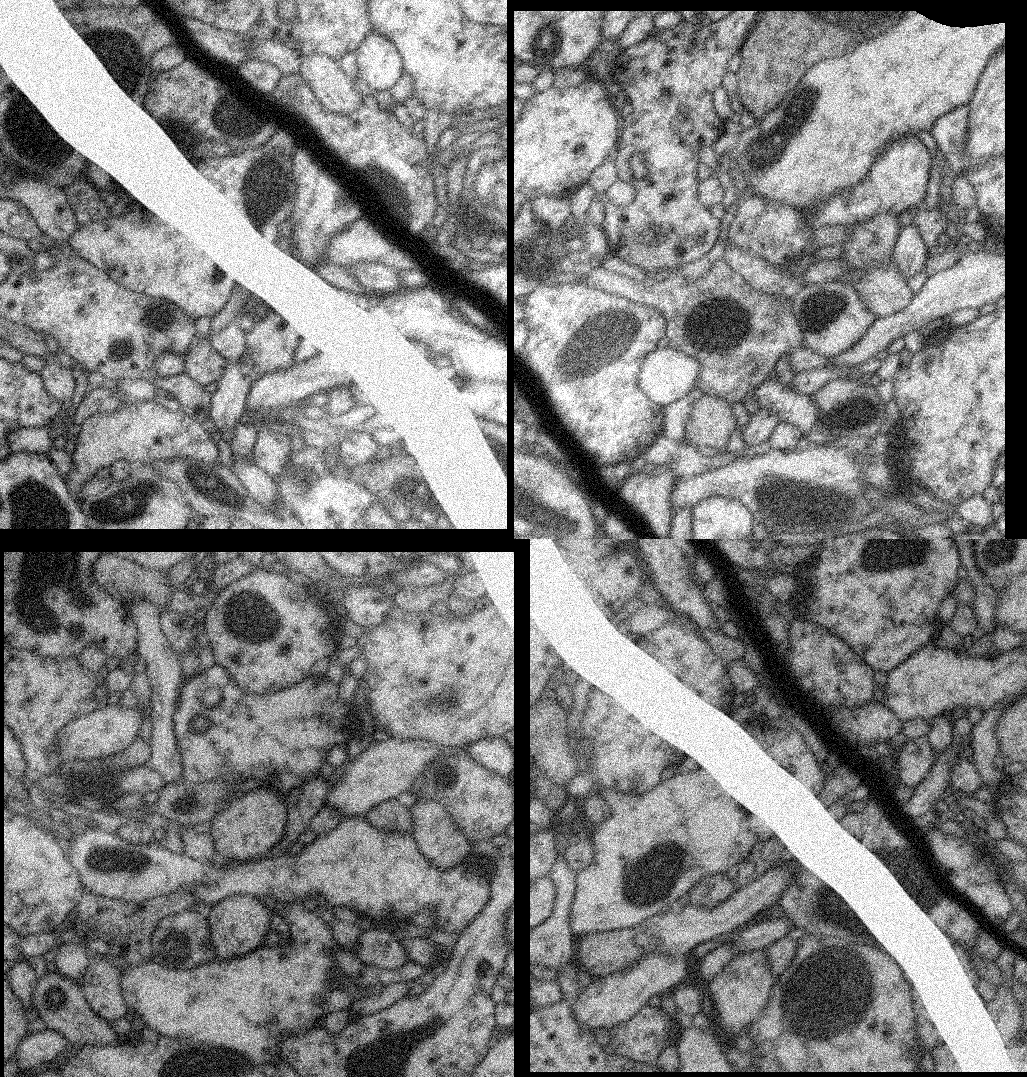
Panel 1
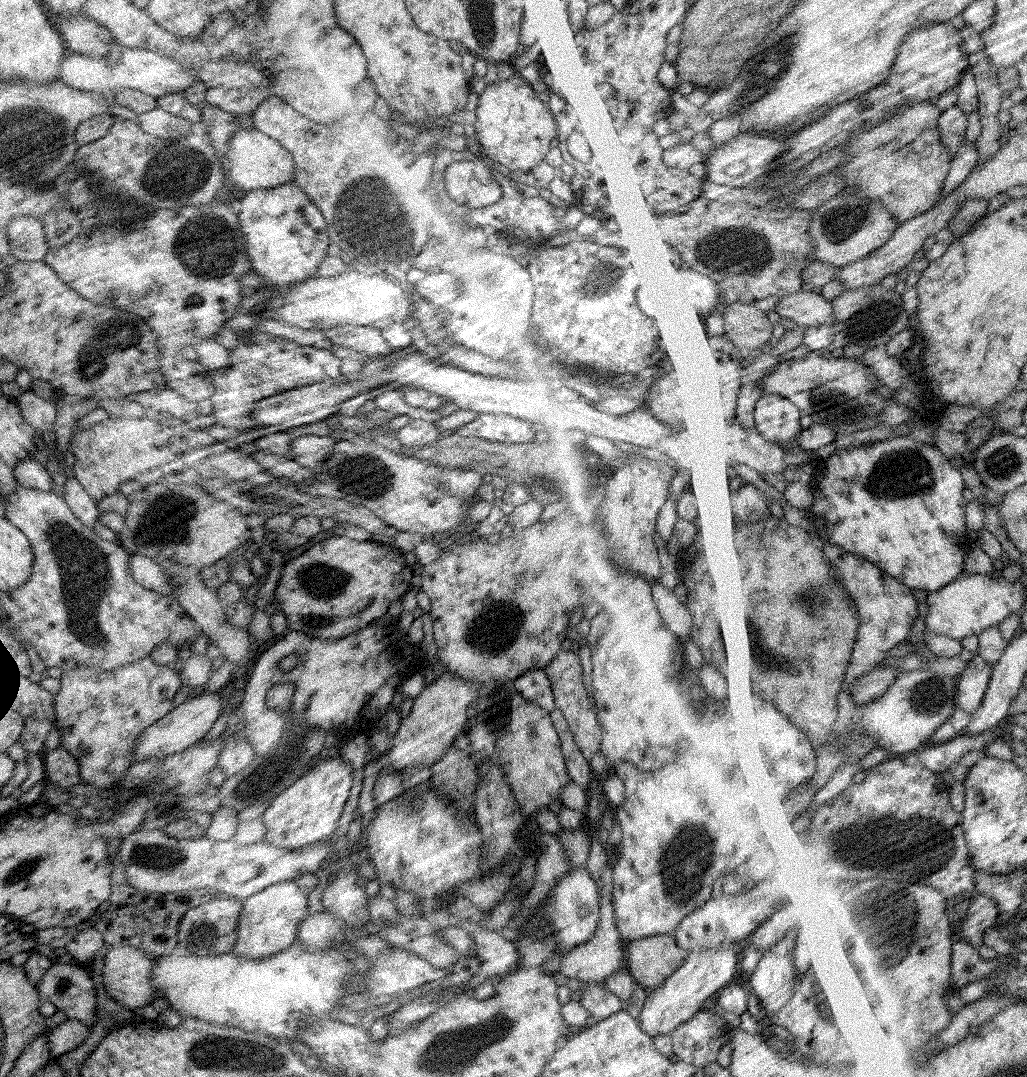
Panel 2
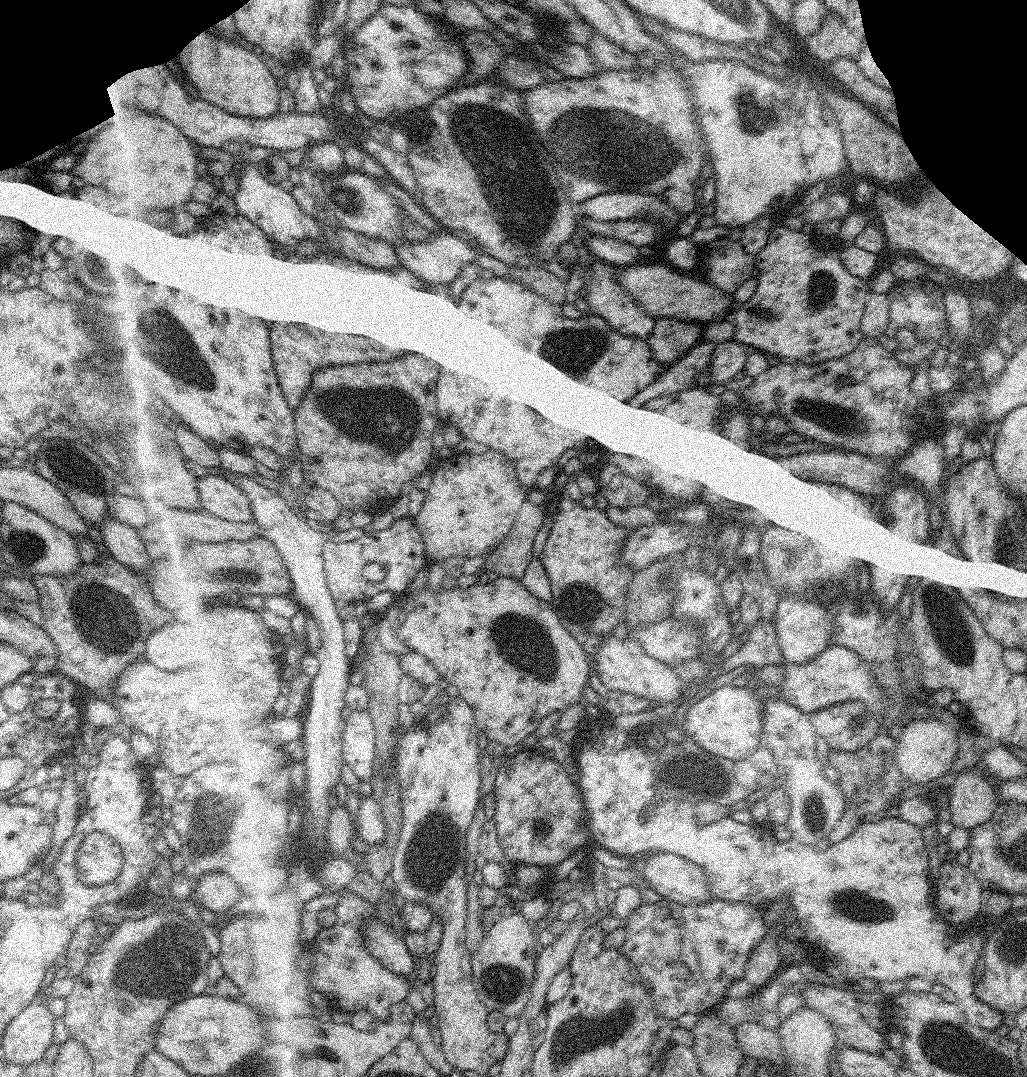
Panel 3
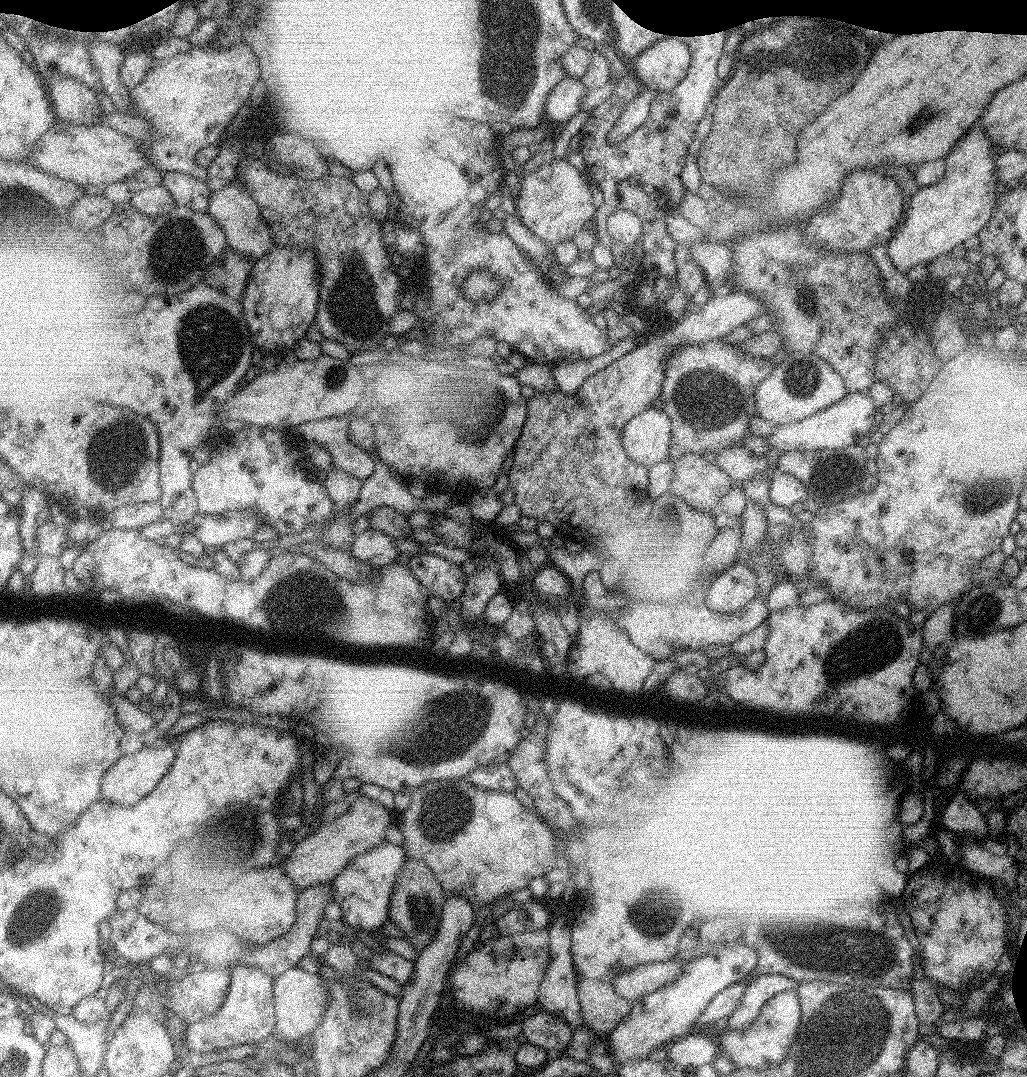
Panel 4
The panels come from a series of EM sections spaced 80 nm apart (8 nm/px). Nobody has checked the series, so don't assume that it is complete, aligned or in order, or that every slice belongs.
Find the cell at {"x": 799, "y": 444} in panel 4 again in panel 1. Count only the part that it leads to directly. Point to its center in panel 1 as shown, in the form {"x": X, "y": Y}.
{"x": 977, "y": 278}

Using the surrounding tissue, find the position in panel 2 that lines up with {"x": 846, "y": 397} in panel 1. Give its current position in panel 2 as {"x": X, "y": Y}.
{"x": 875, "y": 303}

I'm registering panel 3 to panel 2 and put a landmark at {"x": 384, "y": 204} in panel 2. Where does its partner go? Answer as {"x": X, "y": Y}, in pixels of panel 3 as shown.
{"x": 137, "y": 955}

